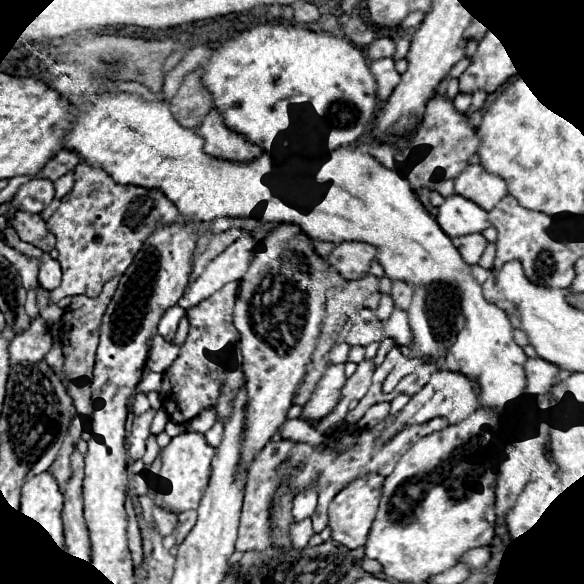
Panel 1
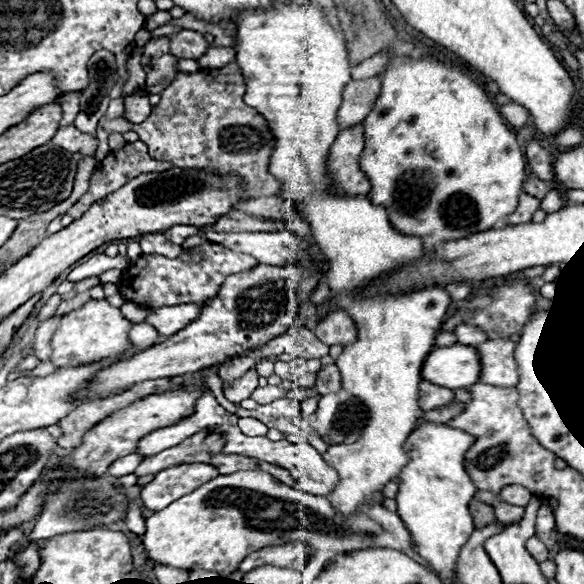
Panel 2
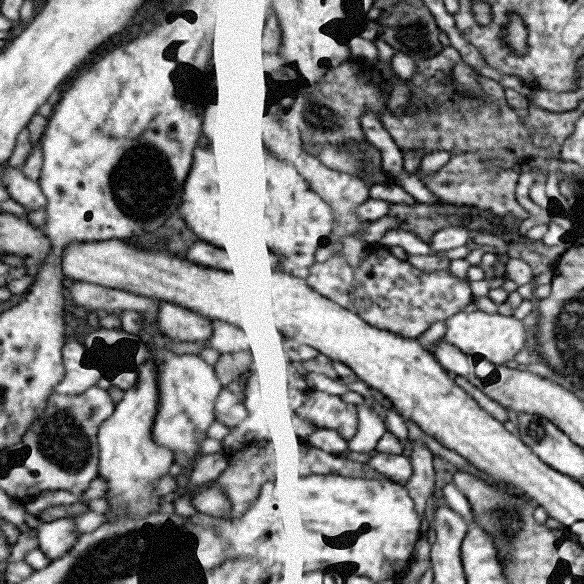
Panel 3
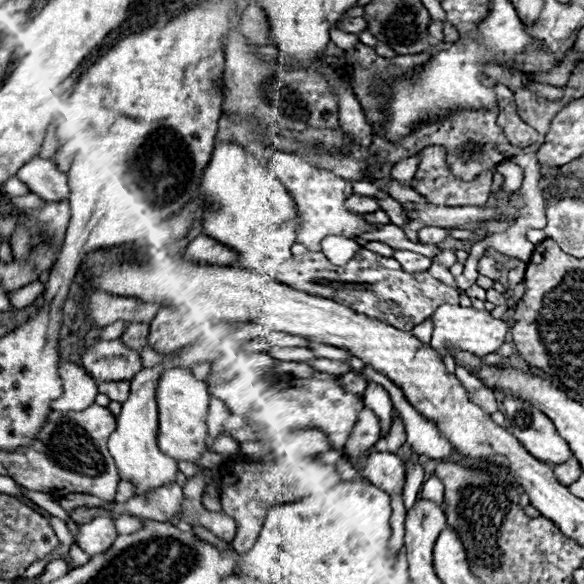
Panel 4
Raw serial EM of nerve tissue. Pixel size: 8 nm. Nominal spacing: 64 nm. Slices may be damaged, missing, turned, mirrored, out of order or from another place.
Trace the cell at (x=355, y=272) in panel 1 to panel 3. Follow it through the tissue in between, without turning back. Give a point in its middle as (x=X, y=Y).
(x=178, y=323)

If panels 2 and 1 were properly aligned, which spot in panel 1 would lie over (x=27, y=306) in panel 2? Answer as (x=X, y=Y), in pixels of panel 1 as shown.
(x=128, y=500)

